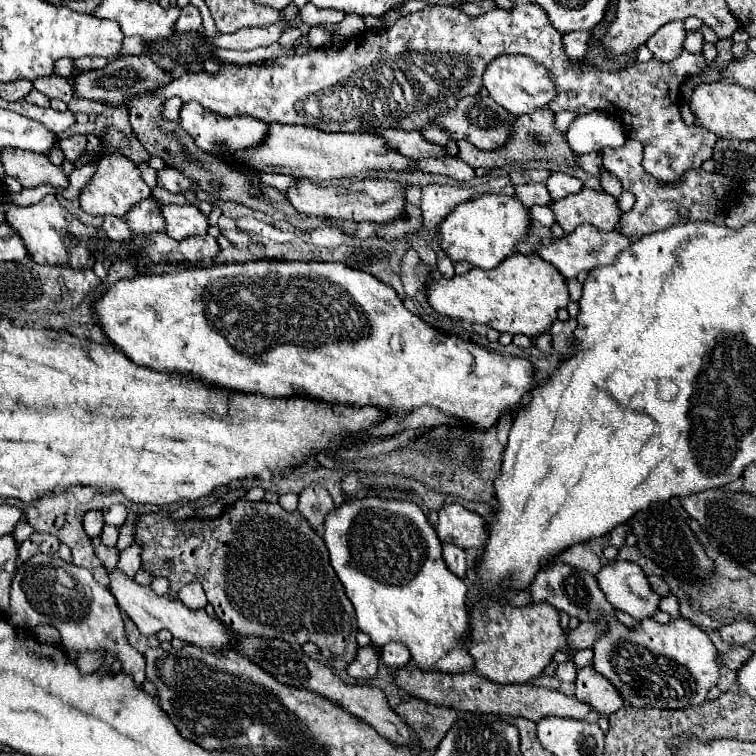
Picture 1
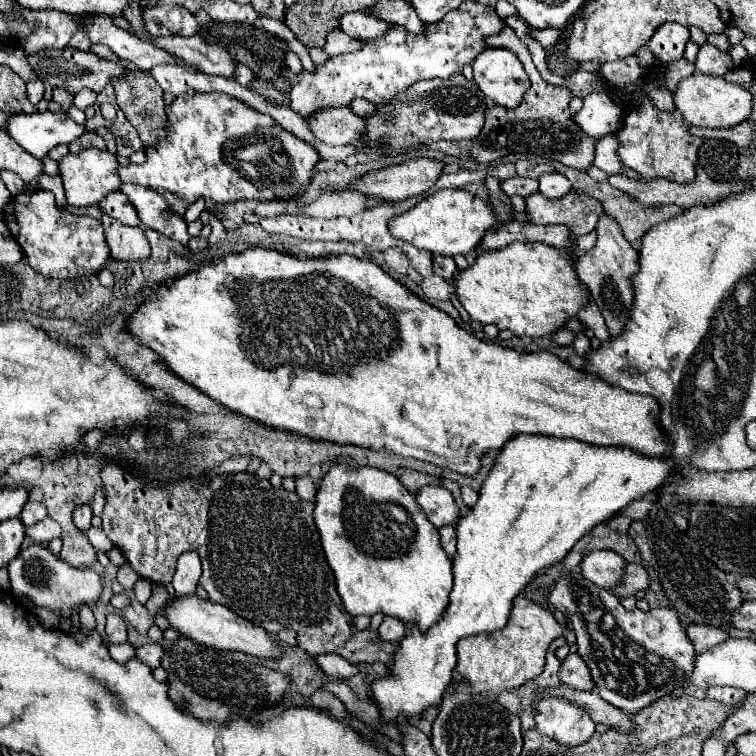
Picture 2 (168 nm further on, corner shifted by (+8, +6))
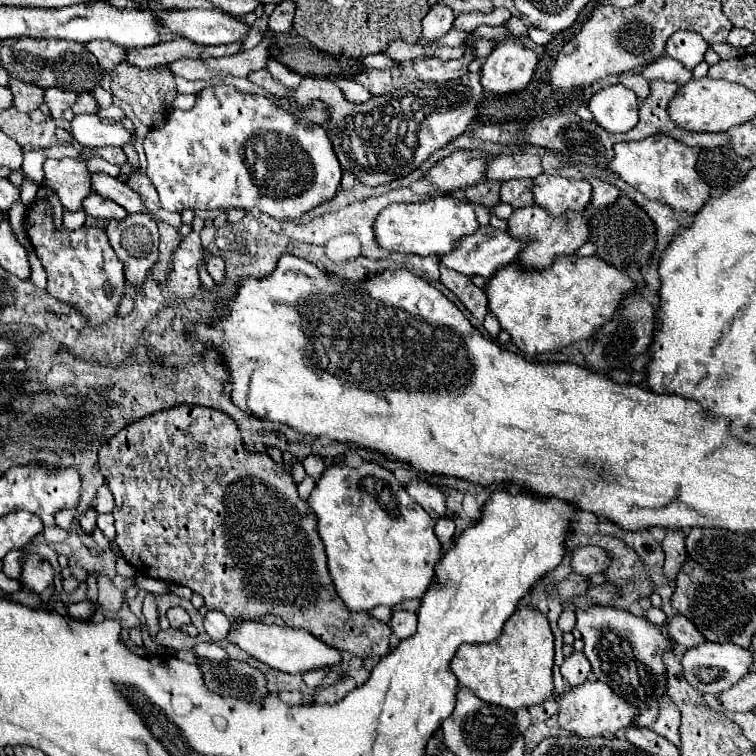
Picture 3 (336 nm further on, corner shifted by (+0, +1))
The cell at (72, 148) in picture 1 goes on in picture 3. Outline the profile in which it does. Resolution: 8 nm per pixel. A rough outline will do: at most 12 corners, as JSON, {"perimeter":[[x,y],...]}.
{"perimeter":[[120,147],[84,148],[82,158],[104,158],[118,166],[126,164]]}

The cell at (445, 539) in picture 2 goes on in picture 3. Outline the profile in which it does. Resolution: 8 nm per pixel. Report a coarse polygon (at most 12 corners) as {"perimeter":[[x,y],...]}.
{"perimeter":[[438,518],[434,532],[442,544],[452,544],[452,518]]}

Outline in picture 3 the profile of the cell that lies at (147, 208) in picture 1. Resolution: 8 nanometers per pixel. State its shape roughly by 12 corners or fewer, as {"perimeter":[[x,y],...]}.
{"perimeter":[[98,194],[84,198],[86,214],[102,220],[120,220],[126,210]]}

